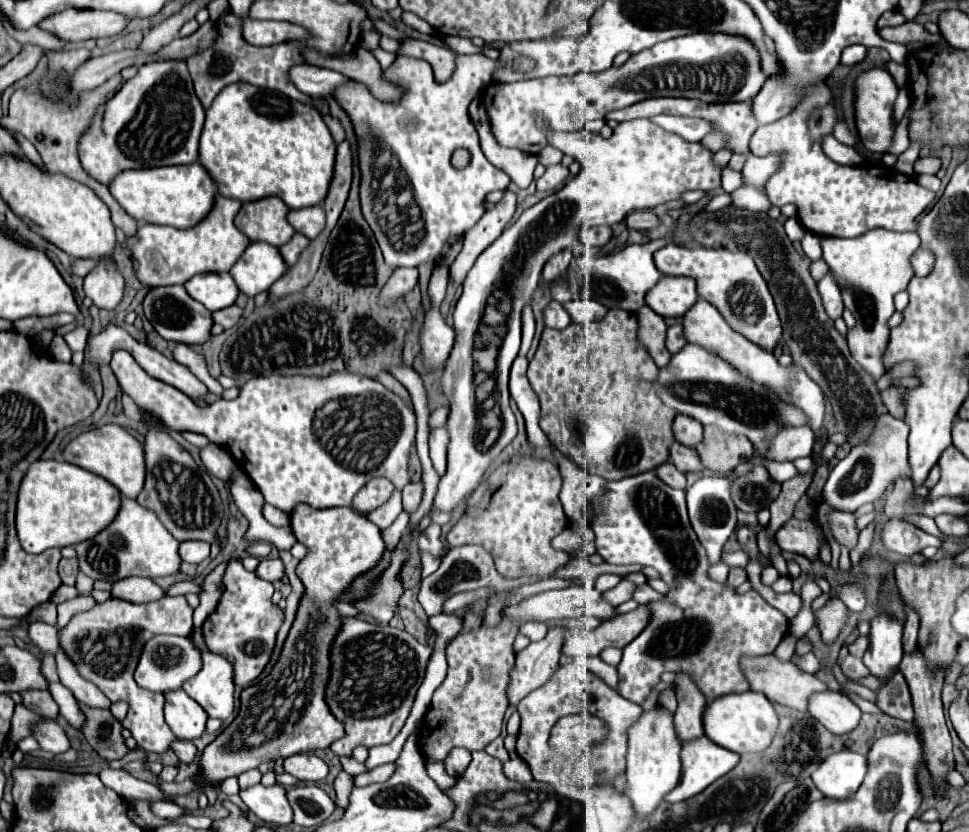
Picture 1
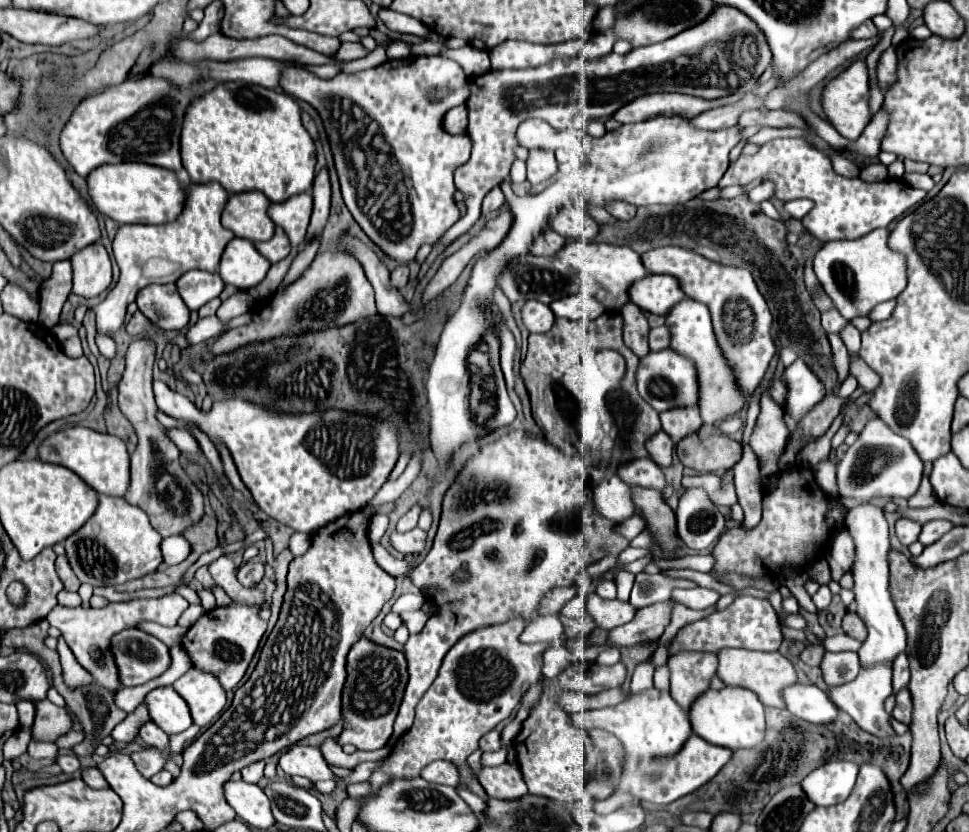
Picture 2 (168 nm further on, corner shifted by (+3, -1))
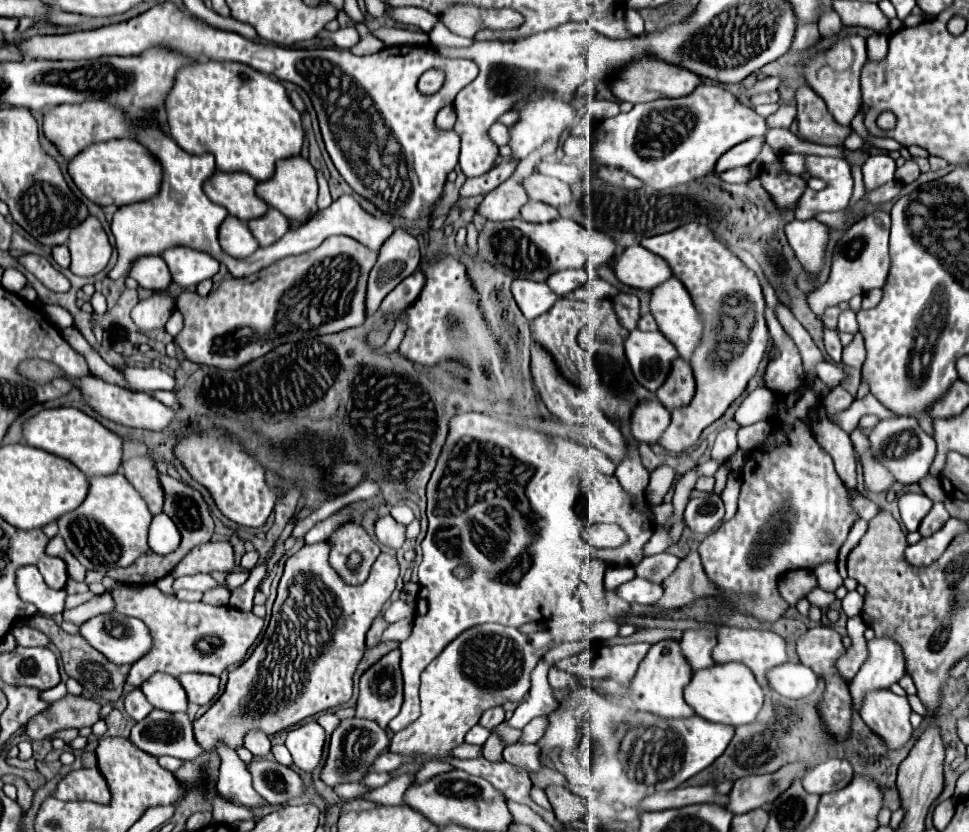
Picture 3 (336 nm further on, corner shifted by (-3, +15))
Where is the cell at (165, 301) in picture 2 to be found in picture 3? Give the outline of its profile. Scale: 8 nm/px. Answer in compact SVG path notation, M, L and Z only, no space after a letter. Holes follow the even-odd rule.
M160 256L138 258L130 268L130 276L150 292L168 292L168 286L172 282L168 266Z

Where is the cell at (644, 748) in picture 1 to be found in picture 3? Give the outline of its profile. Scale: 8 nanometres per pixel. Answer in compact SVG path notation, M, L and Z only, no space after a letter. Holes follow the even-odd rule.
M666 640L654 644L644 660L640 662L640 668L632 680L630 698L610 698L612 702L632 708L632 710L644 710L652 712L662 718L682 718L682 716L694 716L694 710L684 702L682 690L692 680L692 668L688 666L688 660L684 658L680 644L676 640Z

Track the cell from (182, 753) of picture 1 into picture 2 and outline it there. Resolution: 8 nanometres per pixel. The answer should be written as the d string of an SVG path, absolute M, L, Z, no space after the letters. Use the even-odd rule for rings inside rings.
M148 722L142 726L142 732L140 732L140 740L150 746L150 748L156 748L156 750L166 750L170 746L170 736L158 728L154 722Z

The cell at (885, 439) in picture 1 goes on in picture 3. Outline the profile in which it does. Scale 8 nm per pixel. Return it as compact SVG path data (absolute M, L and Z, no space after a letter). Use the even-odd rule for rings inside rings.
M900 416L900 418L880 420L876 428L868 434L868 438L876 460L880 460L880 464L884 464L896 476L898 482L916 484L928 474L928 468L936 454L936 442L918 426L914 418Z

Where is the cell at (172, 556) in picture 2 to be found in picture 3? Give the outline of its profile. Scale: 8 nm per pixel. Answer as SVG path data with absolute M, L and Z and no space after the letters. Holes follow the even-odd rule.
M156 514L152 518L150 530L148 530L148 548L154 554L170 554L180 544L180 532L172 524L172 520L164 514Z

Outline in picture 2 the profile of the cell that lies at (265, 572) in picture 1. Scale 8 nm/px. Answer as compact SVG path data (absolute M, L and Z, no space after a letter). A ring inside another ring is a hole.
M246 562L238 568L238 580L242 586L254 588L264 576L264 564L260 562Z

